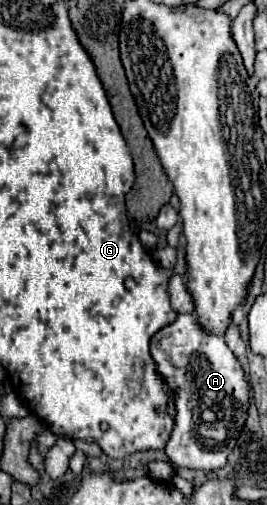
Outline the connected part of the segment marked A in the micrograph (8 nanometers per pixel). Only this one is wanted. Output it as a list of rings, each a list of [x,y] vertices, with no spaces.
[[[178,314],[178,318],[172,324],[160,328],[150,338],[150,354],[156,364],[156,374],[172,392],[174,428],[164,448],[166,456],[180,468],[204,472],[222,468],[228,462],[228,454],[236,446],[240,424],[246,424],[250,408],[250,386],[246,382],[246,372],[242,364],[230,352],[222,336],[206,336],[206,332],[202,332],[202,328],[194,324],[194,314]]]

